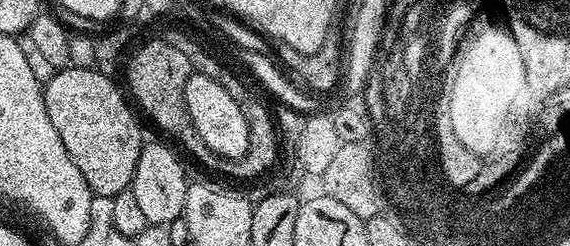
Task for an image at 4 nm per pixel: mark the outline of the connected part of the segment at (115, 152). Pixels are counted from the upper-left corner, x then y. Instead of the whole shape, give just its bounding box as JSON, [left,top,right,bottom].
[43,65,145,196]

